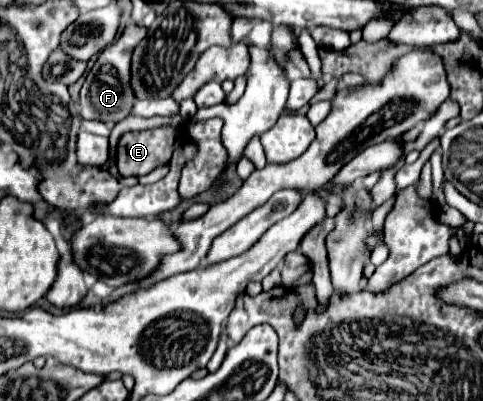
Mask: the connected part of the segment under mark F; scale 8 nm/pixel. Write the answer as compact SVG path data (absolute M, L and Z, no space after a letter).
M130 24L124 28L124 32L118 36L118 40L112 46L106 46L106 50L102 50L98 54L98 60L94 62L94 66L82 86L82 92L80 92L82 118L118 122L128 116L128 110L134 100L134 94L130 88L130 56L134 52L134 46L138 46L138 42L146 36L146 32L148 30L144 26Z

